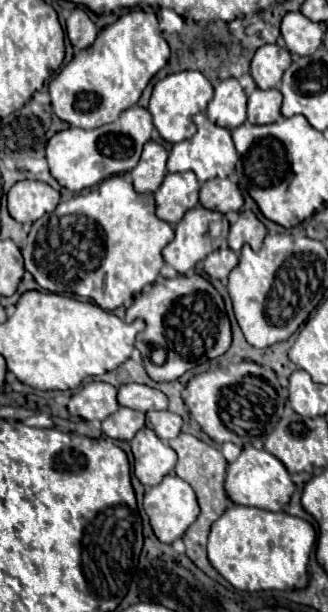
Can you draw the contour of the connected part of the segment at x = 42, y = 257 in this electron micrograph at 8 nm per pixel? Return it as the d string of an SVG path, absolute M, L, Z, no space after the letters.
M112 176L94 188L60 202L52 214L46 214L32 224L22 250L26 270L34 276L38 286L48 292L90 298L100 308L114 310L122 306L128 296L136 296L144 286L152 284L164 266L162 248L172 240L174 230L154 214L154 208L154 194L138 194L128 176Z

